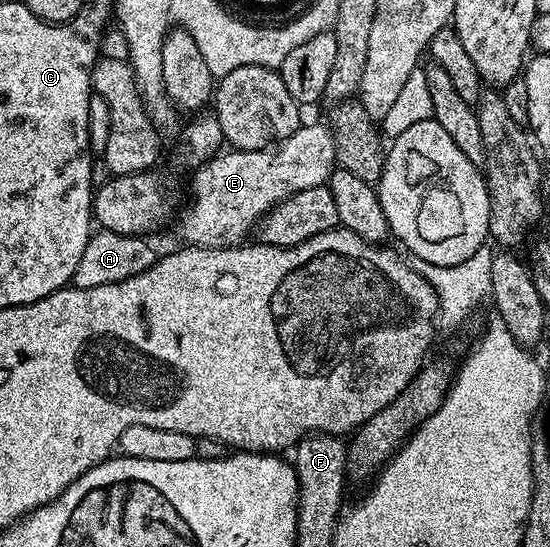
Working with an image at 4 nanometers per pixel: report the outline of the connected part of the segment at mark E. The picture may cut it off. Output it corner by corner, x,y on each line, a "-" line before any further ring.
323,122
304,123
274,151
224,151
194,169
195,181
191,188
195,191
195,201
183,216
183,236
187,239
184,241
200,248
231,248
231,240
237,244
245,240
246,232
253,228
252,217
263,216
280,201
296,196
301,190
327,184
336,167
334,138

